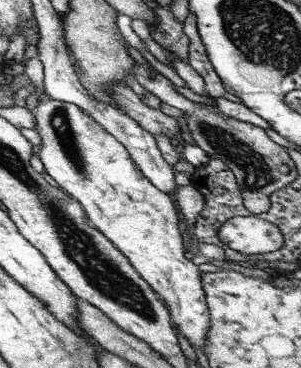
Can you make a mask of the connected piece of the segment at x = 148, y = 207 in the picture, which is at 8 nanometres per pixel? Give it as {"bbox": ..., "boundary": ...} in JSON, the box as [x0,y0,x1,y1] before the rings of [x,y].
{"bbox":[30,92,209,350],"boundary":[[[43,92],[39,94],[39,101],[30,112],[35,118],[35,132],[41,138],[41,148],[37,153],[38,166],[53,178],[63,192],[80,204],[94,228],[101,232],[122,256],[125,256],[130,266],[151,287],[151,290],[159,294],[167,305],[170,320],[175,324],[173,330],[181,333],[193,349],[204,350],[205,333],[209,329],[205,292],[201,288],[196,260],[182,250],[176,217],[177,206],[173,199],[153,186],[153,183],[149,183],[149,179],[145,178],[133,163],[127,149],[75,104],[53,100]]]}

